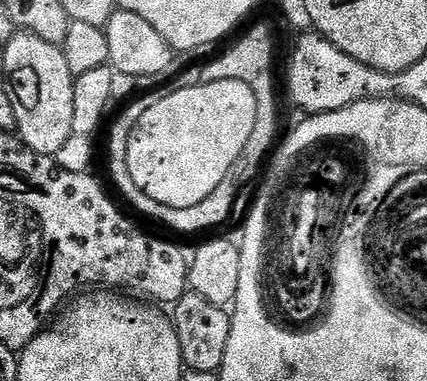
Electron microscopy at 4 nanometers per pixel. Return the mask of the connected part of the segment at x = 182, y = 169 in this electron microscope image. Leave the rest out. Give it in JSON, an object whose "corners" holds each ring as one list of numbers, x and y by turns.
{"corners":[[222,79,221,81,205,81,202,85,177,88,176,93,168,93,161,96,138,119,138,123,132,129,128,140,128,154,126,163,130,171,130,179,150,199,158,199,166,207,194,207,194,203,202,203,222,179,234,167,234,159,242,155,246,147,246,139,250,139,250,131,254,131,254,119,258,115,258,103,254,99,254,91,246,87,238,79]]}

